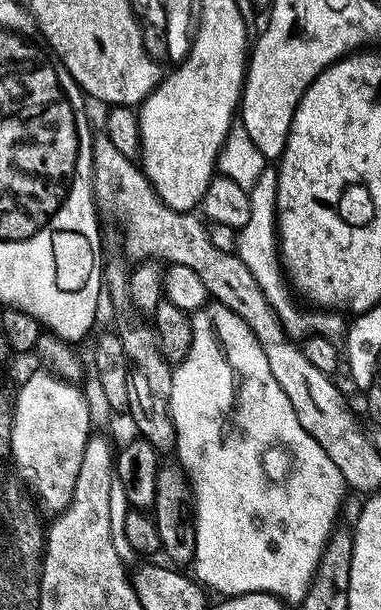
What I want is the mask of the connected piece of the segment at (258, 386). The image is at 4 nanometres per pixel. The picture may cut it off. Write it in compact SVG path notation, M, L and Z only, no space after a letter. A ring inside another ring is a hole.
M208 301L202 308L191 315L191 328L193 329L193 339L191 348L185 358L172 370L173 389L171 390L171 420L175 426L176 444L180 443L183 447L191 447L191 463L192 468L199 467L199 483L197 479L197 522L195 524L195 532L197 533L197 545L195 546L195 558L193 560L194 578L202 581L208 588L220 587L223 593L230 592L232 589L234 594L245 594L248 591L267 591L274 592L276 590L275 583L279 583L282 579L303 579L310 581L314 577L314 571L318 565L318 559L322 555L322 550L325 549L327 539L330 537L333 528L336 526L335 518L339 515L339 506L343 503L343 491L345 492L345 484L343 474L337 469L337 465L333 465L333 461L329 457L329 453L325 453L325 449L321 449L321 445L317 445L317 441L313 441L313 437L309 437L309 433L305 433L305 429L301 429L301 421L297 421L297 413L293 413L293 405L289 405L289 397L285 397L285 389L281 389L281 385L277 383L277 377L273 377L273 369L269 369L269 357L265 357L265 349L261 347L255 334L251 332L249 325L230 310L223 303L218 301Z

